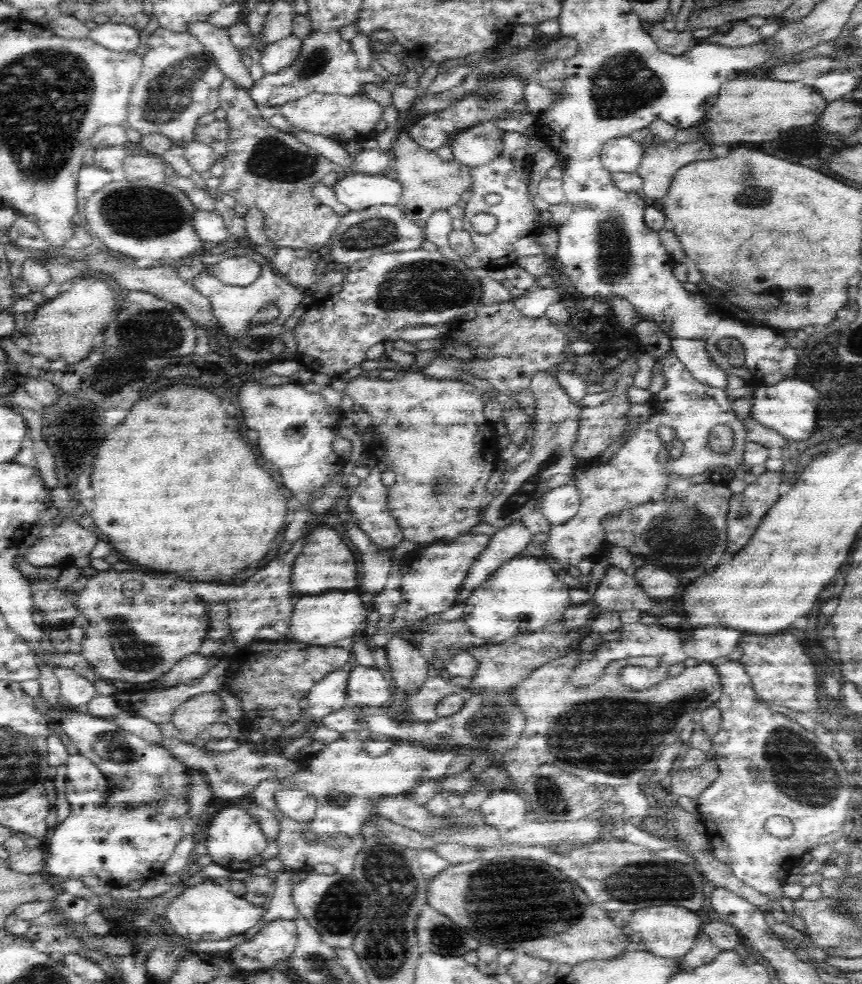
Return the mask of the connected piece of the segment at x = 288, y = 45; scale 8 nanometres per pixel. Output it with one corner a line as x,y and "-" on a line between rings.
294,35
287,36
278,42
269,43
261,51
261,66
265,74
276,74
292,66
300,56
302,41

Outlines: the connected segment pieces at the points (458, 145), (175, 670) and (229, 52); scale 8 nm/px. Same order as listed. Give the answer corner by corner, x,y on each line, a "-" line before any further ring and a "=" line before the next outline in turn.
482,121
452,138
449,144
452,160
458,164
472,169
488,164
488,161
500,154
500,140
505,132
496,128
492,121
=
196,652
185,656
178,664
172,666
170,671
162,674
157,682
164,686
192,684
200,680
208,672
211,663
211,659
=
194,20
188,24
186,31
194,35
204,49
213,54
224,79
236,83
251,97
251,88
255,81
243,62
243,55
232,44
227,29
214,26
207,20

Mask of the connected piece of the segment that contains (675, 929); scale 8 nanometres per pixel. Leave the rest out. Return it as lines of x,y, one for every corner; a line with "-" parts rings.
649,906
632,912
626,923
626,931
640,934
642,951
647,951
655,958
680,961
692,948
700,930
700,918
695,912
676,906

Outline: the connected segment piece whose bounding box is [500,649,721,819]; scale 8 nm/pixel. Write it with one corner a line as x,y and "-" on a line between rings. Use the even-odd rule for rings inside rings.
570,650
566,655
560,656
532,672
512,688
508,688
508,699
522,711
524,715
524,732
520,732
520,740
516,742
516,748
504,750
504,764
517,786
524,786
524,782
534,774
534,771
544,764
554,764
562,768
564,772
576,774
582,781
594,785
599,789
612,786
620,797
620,803
624,805
622,819
626,817
640,818
647,814
651,799
644,790
638,786
638,780
646,770
653,770
664,748
668,748
682,728
688,722
698,719
698,713
708,708
710,704
718,702
721,695
721,680
718,669
712,663
698,663
693,667
686,667
677,677
668,677
658,683
654,688
636,692
628,689
620,683
620,670
626,665
636,667
644,666
645,669
654,670
654,657
617,658
609,662
604,669
600,680
586,688
570,685
566,678
570,672
580,664
578,651

